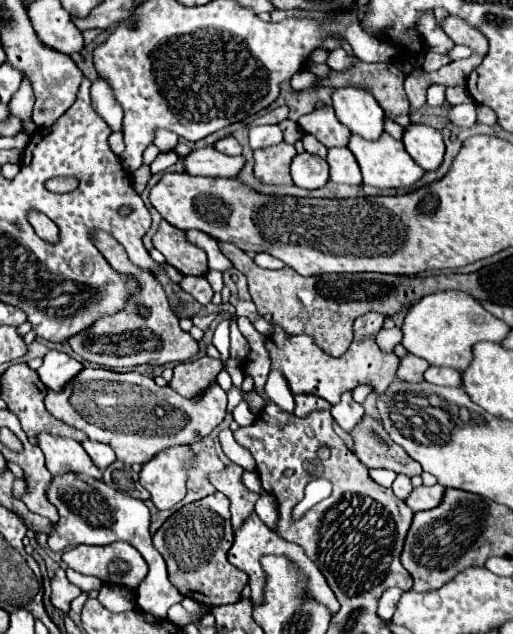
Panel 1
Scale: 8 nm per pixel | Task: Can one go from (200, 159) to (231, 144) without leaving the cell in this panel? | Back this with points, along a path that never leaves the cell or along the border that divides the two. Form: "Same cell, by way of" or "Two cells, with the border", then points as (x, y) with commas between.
Two cells, with the border (214, 146), (219, 152), (222, 152), (227, 156), (242, 155)

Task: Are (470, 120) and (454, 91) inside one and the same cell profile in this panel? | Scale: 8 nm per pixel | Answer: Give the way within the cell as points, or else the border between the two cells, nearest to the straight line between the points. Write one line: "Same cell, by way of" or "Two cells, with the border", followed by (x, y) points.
Two cells, with the border (449, 106), (466, 104), (469, 102), (476, 103)

